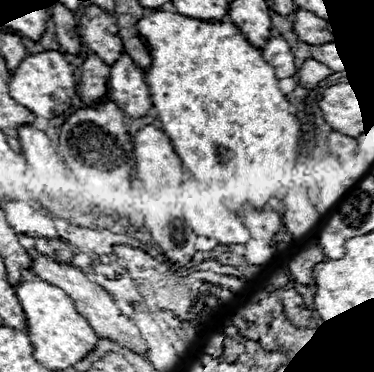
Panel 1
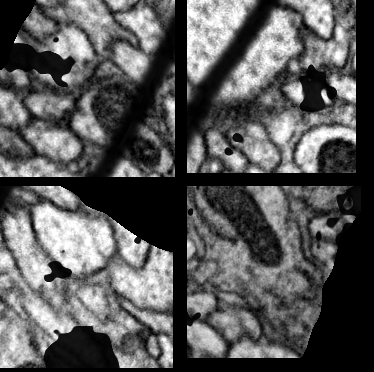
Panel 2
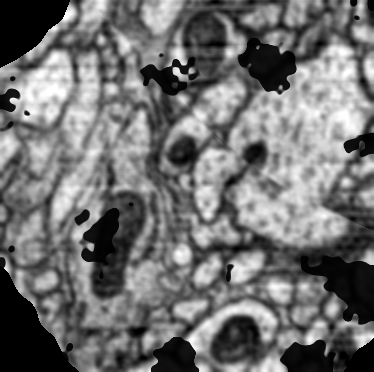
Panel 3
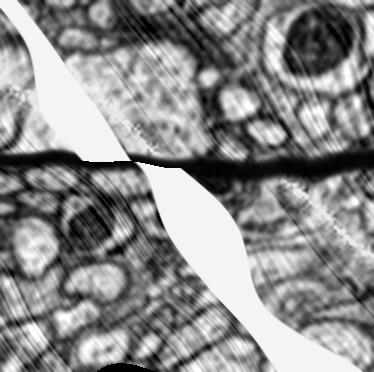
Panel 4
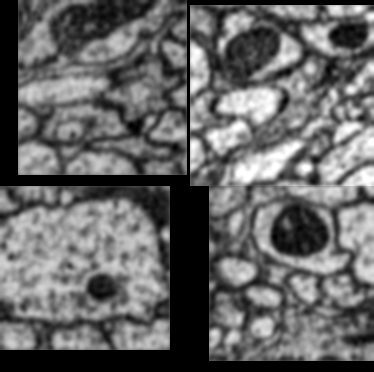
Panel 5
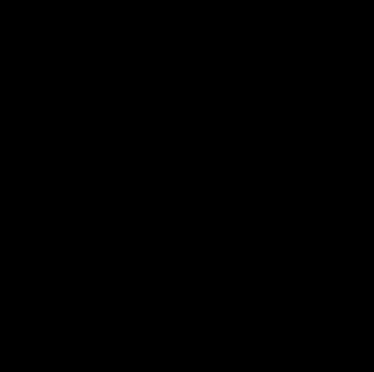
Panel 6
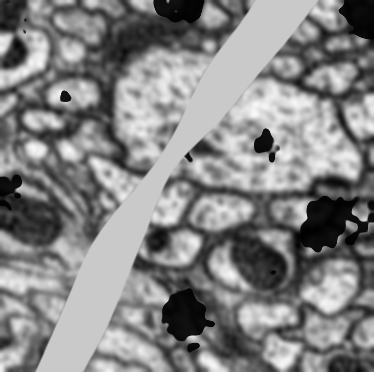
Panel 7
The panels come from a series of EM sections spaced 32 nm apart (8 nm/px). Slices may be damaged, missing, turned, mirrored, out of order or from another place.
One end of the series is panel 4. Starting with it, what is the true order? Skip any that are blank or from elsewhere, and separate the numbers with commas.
4, 5, 2, 3, 1, 7

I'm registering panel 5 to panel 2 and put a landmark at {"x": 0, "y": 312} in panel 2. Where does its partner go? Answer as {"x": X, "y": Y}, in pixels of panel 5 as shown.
{"x": 368, "y": 84}

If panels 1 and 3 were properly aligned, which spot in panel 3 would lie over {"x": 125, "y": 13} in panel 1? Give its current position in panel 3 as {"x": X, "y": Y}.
{"x": 334, "y": 15}

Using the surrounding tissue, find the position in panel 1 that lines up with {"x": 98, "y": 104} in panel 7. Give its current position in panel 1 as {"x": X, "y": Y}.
{"x": 285, "y": 198}

